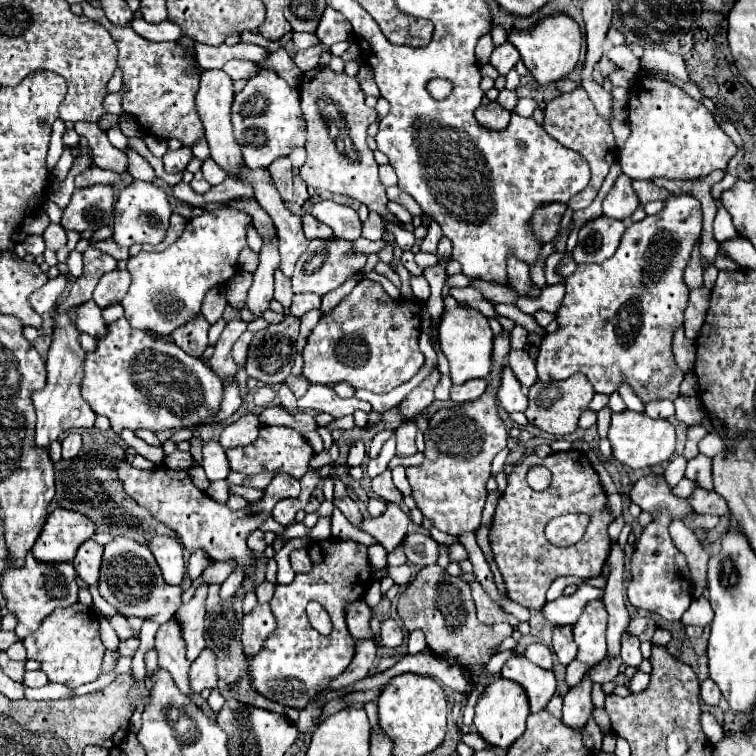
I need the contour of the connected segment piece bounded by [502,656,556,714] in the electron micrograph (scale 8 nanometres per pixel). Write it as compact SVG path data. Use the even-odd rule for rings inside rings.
M526 656L510 658L502 668L502 678L512 680L524 688L532 714L544 710L556 692L554 674L532 664Z

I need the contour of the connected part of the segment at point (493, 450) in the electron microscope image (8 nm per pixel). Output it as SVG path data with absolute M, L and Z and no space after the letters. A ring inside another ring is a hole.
M502 330L494 336L492 370L488 376L486 392L474 400L456 408L438 410L424 430L426 450L424 460L418 466L406 468L406 478L412 488L412 498L418 510L432 520L432 524L446 534L458 536L458 532L476 530L480 526L482 508L486 502L486 482L490 478L490 466L494 456L506 448L508 430L496 408L496 388L500 386L500 372L506 368L510 352L510 330Z

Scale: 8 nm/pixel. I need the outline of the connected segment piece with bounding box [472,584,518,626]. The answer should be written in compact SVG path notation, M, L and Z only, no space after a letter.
M472 584L472 598L474 598L474 604L476 604L476 610L478 610L478 620L484 622L484 624L496 624L496 622L510 622L512 626L518 624L518 620L504 612L502 606L498 606L488 594L486 590L482 588L482 584Z

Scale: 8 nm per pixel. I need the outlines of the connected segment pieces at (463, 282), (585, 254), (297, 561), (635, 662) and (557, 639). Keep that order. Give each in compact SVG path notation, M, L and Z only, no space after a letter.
M462 272L460 274L454 274L454 276L448 276L446 284L444 284L444 292L448 294L452 288L466 288L472 284L472 278L470 276L464 276Z
M600 216L588 224L584 224L578 232L578 246L574 248L576 264L582 262L604 262L612 256L620 244L622 232L626 224L620 220L612 220L608 216Z
M302 548L302 550L290 552L290 564L292 564L292 570L294 572L310 572L312 562L308 558L308 550Z
M622 636L622 652L620 658L626 666L640 666L642 662L642 654L640 654L640 642L638 638L630 638L630 636Z
M556 626L554 636L552 636L552 650L558 656L558 660L568 666L576 658L576 642L572 638L572 628L570 626Z

